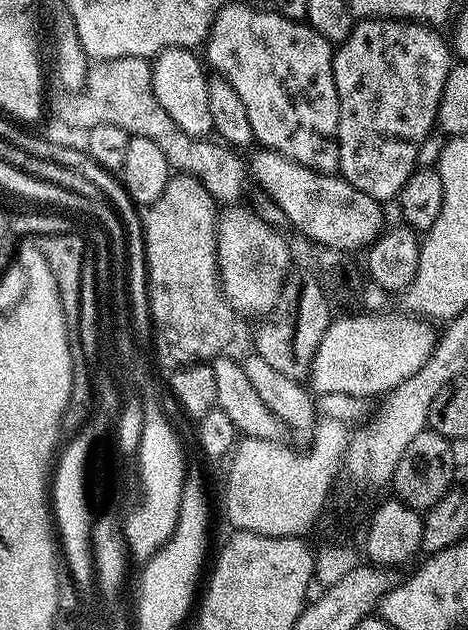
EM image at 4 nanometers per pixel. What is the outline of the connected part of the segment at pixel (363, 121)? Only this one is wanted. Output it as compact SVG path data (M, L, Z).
M358 19L352 29L352 33L348 33L348 37L344 42L337 44L334 52L332 73L336 81L336 97L340 105L340 121L338 122L340 165L338 166L338 171L342 178L349 181L356 189L360 189L360 193L368 193L368 197L377 199L383 205L389 204L389 199L390 202L397 200L398 194L402 192L404 185L408 181L408 177L412 177L412 173L418 167L420 145L424 145L424 141L435 130L438 122L440 97L444 93L444 81L448 77L452 66L451 48L448 46L447 40L445 43L438 34L437 30L431 29L425 23L411 23L404 19Z

